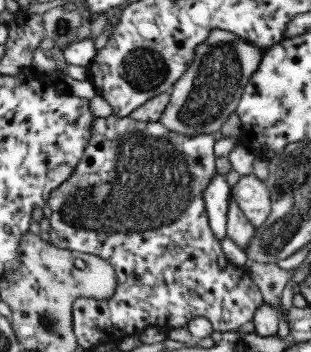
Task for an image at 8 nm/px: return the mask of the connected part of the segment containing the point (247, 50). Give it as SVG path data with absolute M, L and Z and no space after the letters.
M212 29L208 39L196 47L196 57L188 65L186 73L172 87L170 101L160 123L176 133L194 137L195 135L213 135L222 129L230 113L238 107L243 89L252 74L256 72L264 50L238 35L222 29Z

